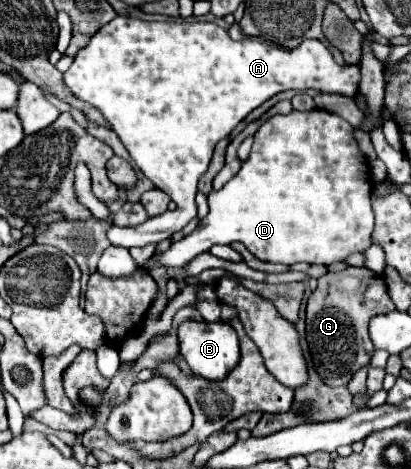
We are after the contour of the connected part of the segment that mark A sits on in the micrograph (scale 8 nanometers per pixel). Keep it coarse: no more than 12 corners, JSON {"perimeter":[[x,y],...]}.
{"perimeter":[[117,16],[63,74],[177,204],[197,216],[213,148],[283,90],[353,96],[319,40]]}

